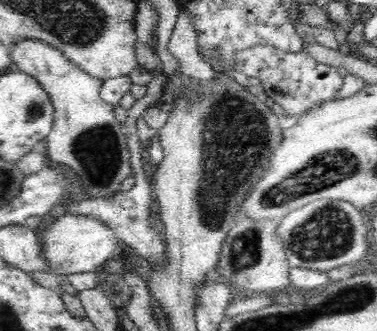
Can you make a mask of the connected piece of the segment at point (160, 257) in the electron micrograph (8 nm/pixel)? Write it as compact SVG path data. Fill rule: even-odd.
M155 73L152 80L147 85L146 95L136 100L134 106L127 110L126 121L122 124L123 130L127 136L127 144L130 150L130 163L132 166L133 178L135 185L128 191L116 192L114 196L106 196L106 198L87 198L78 194L75 199L68 205L67 212L70 214L81 214L82 216L91 216L96 220L108 225L108 228L114 231L114 235L122 241L122 244L130 246L133 252L142 256L146 260L150 260L154 264L161 264L167 267L167 248L165 242L160 238L160 234L149 224L150 203L152 196L151 185L148 179L146 168L144 165L144 157L140 147L140 137L138 133L137 121L141 117L144 110L156 105L164 95L163 86L166 84L168 77L163 73Z

